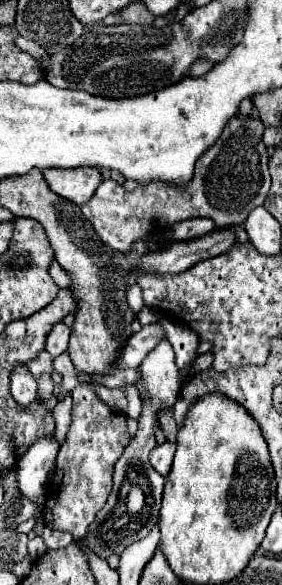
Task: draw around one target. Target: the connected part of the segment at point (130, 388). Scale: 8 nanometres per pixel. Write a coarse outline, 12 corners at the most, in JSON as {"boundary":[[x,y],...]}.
{"boundary":[[135,385],[121,387],[128,399],[127,416],[138,420],[142,401]]}

